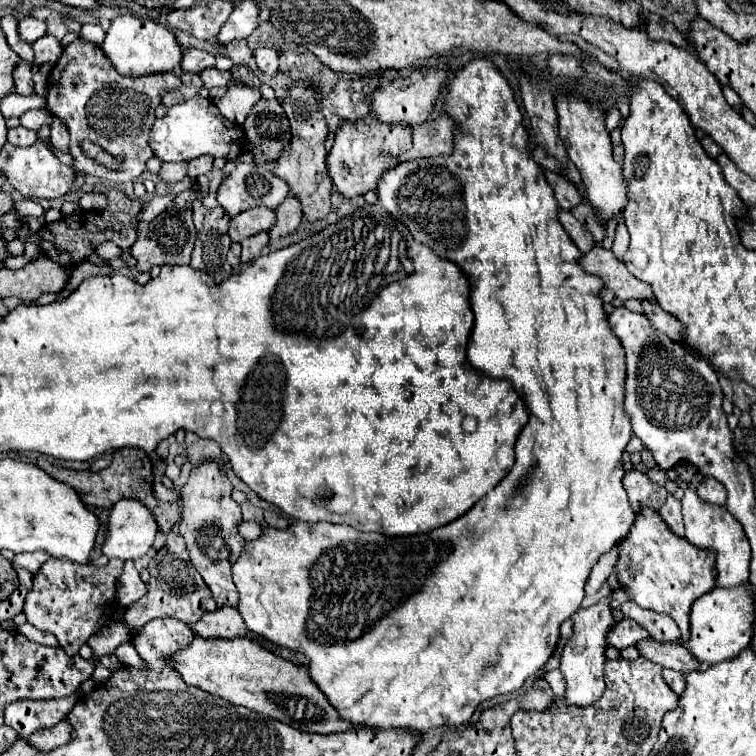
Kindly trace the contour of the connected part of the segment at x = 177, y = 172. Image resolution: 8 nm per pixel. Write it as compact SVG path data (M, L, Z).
M163 164L159 170L159 180L167 182L167 184L175 184L179 180L183 180L187 174L187 164Z

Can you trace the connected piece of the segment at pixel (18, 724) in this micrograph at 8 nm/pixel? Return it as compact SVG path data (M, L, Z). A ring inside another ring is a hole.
M77 694L55 700L19 700L5 708L5 724L21 738L27 738L39 728L55 726L73 710L75 702Z

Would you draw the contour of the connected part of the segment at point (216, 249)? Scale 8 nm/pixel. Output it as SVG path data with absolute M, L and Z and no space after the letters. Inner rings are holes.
M213 194L193 202L193 218L197 228L197 242L189 266L209 274L215 282L223 282L233 274L233 268L225 260L231 246L227 236L231 218L217 204Z

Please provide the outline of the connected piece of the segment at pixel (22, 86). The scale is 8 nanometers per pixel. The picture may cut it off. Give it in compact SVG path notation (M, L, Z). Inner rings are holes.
M21 60L19 66L15 66L13 72L13 88L19 94L31 94L33 92L33 80L31 80L31 62Z

